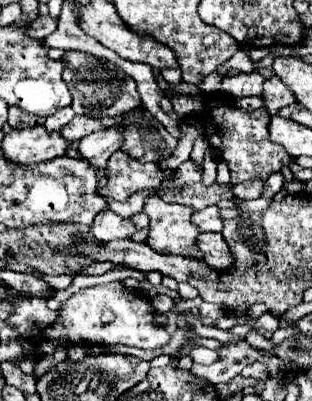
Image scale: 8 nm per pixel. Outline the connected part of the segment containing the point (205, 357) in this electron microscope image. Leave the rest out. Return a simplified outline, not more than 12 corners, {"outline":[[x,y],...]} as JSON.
{"outline":[[207,347],[191,351],[193,361],[217,363],[219,353]]}

